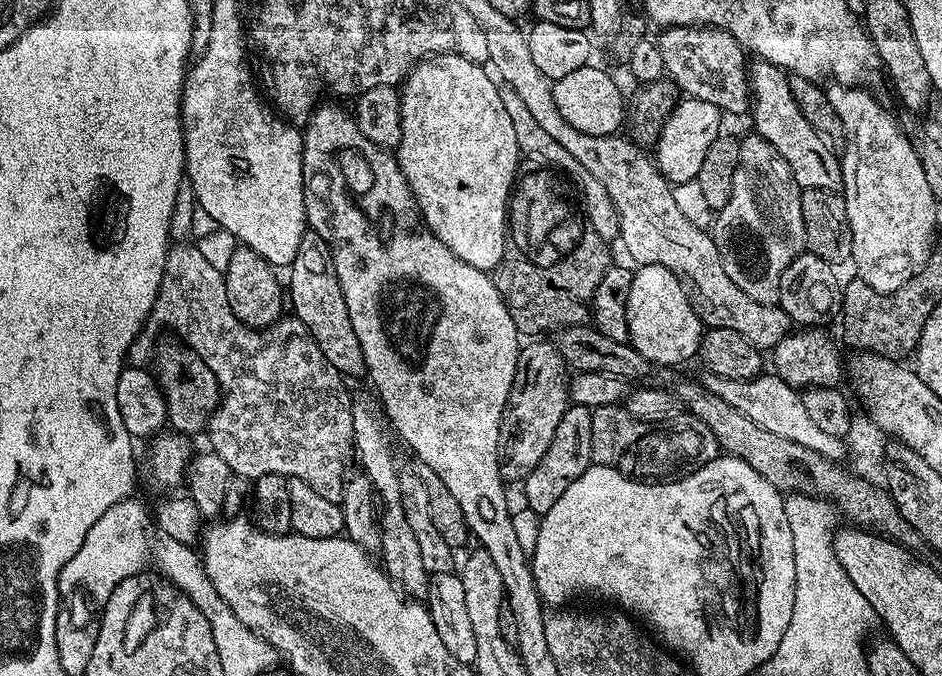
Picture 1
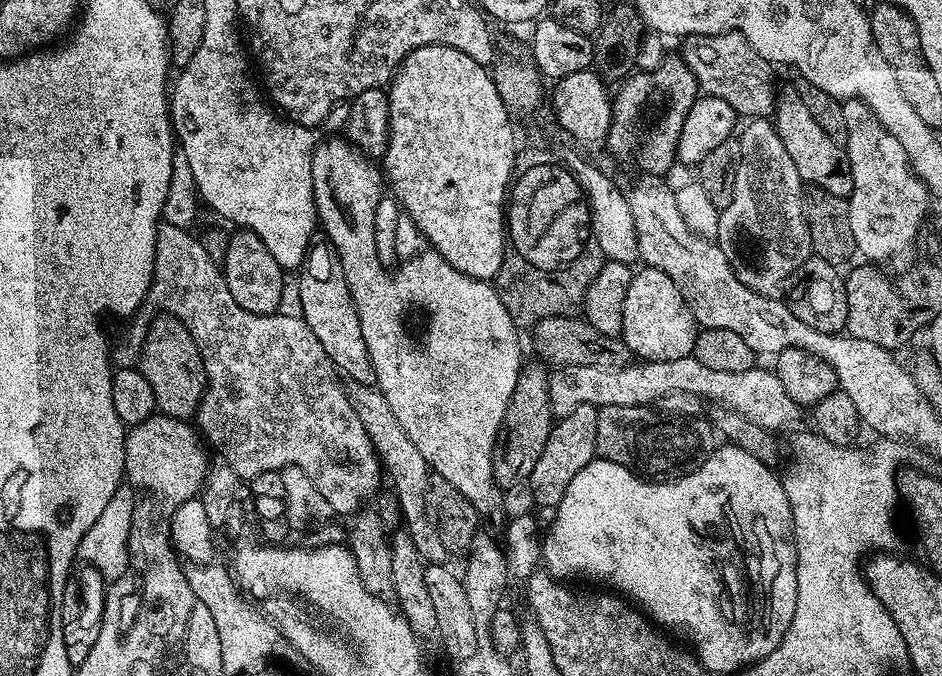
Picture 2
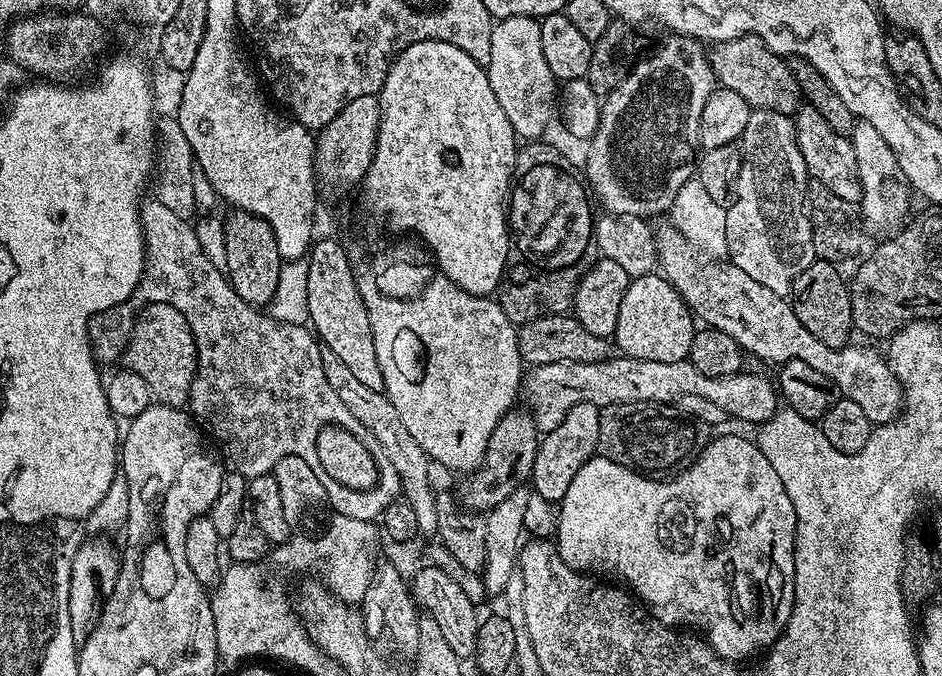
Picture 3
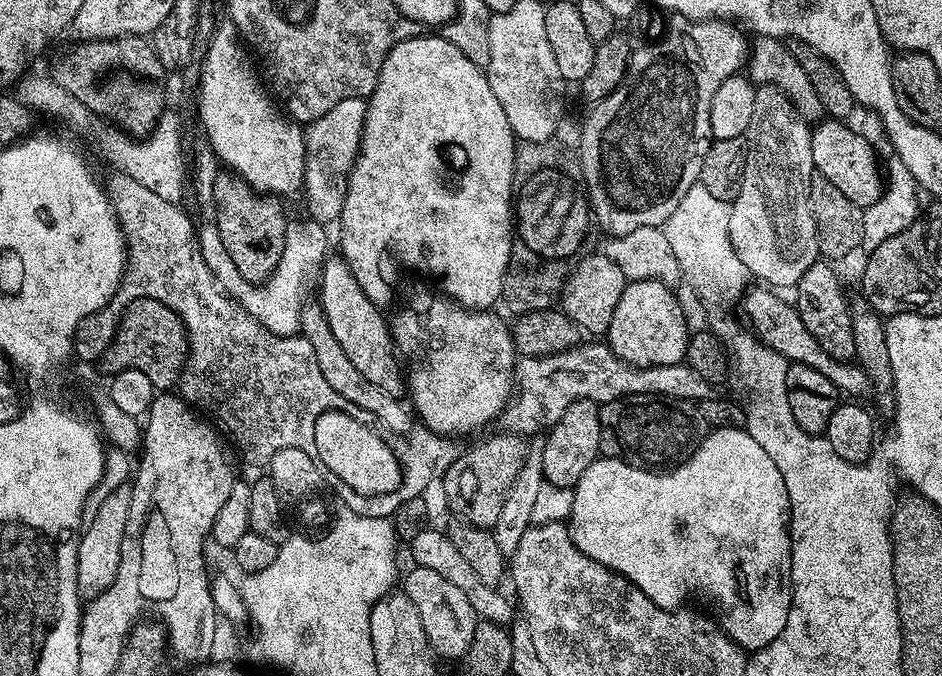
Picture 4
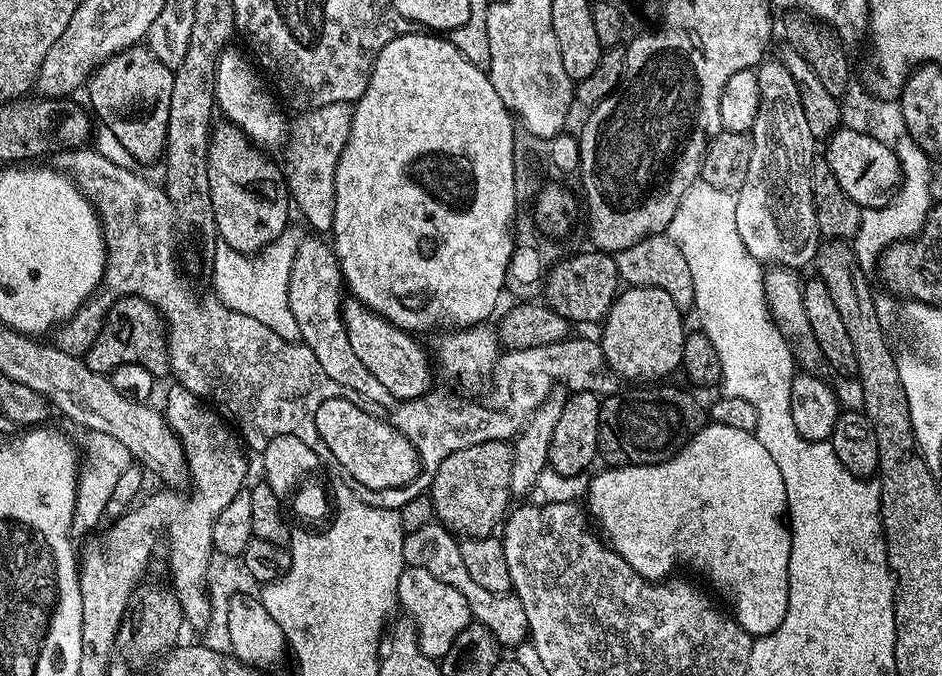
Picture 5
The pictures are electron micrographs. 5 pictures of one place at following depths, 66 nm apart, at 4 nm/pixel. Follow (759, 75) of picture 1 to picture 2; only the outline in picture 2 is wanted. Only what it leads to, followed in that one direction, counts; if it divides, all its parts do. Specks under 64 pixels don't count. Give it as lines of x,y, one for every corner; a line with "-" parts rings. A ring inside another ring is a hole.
788,86
779,93
774,105
774,123
778,130
778,138
782,138
782,146
786,146
786,154
798,166
798,174
805,185
830,190
830,194
847,197
852,192
852,175
845,149
837,140
830,138
822,126
818,126
810,110
800,101
798,94

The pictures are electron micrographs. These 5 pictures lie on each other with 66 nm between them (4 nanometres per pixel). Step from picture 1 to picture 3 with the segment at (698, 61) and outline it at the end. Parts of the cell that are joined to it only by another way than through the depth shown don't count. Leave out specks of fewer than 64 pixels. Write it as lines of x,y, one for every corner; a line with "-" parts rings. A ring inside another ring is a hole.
739,36
733,40
725,40
711,49
712,73
716,75
716,83
726,90
734,90
734,94
742,94
751,108
773,108
779,112
795,113
802,103
800,87
796,75
792,72
792,64
774,50
765,46
764,40
757,36

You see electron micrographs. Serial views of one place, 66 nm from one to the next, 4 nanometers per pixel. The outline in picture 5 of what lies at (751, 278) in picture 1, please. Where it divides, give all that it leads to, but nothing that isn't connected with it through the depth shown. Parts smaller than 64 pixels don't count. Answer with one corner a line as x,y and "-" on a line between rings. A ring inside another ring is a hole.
765,59
755,69
758,78
760,101
758,114
750,133
752,149
750,150
750,167
746,170
746,182
742,182
736,197
736,217
738,218
738,235
742,238
742,246
754,259
764,266
779,266
801,270
813,263
816,250
822,243
820,227
816,221
814,198
810,190
810,170
812,161
817,159
818,137
810,134
810,126
806,122
806,110
802,110
802,98
790,70
779,59

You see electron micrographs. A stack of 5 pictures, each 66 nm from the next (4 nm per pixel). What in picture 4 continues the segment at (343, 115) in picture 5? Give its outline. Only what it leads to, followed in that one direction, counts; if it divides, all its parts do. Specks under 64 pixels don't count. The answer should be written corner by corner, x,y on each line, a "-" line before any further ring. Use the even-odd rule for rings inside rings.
365,97
346,98
334,106
334,110
326,110
322,118
318,118
313,124
304,128
304,145
306,146
306,170
304,171
304,186
302,189
302,201
308,207
307,215
325,226
335,225
342,214
342,206
346,202
346,186
348,185
348,173
351,172
356,156
360,153
362,142
362,130
366,122
366,110
368,101

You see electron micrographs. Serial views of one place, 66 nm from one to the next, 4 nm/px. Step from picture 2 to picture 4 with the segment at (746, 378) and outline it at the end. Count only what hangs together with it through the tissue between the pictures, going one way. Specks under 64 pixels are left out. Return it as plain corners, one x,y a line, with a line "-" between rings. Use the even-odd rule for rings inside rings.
588,340
572,347
569,351
550,356
523,356
517,361
516,367
513,368
513,377
518,391
511,395
504,411
501,412
500,423
502,422
501,427
505,431
521,436
534,434
539,428
544,430
552,427
556,424
558,418
566,412
566,407
580,400
593,401
601,405
620,400
626,396
650,395
699,402
705,398
713,397
714,394
713,385
706,382
686,362
671,364
670,366
634,367
632,364
622,362
613,354
607,343
598,340

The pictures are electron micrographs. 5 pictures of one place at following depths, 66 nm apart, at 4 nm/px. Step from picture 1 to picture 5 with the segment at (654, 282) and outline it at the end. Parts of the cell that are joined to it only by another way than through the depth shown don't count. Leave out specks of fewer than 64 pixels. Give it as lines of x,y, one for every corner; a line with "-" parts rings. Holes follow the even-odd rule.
625,287
617,295
611,310
602,321
604,333
598,336
605,362
621,381
660,382
663,376
682,365
682,346
686,335
685,313
666,294
657,288

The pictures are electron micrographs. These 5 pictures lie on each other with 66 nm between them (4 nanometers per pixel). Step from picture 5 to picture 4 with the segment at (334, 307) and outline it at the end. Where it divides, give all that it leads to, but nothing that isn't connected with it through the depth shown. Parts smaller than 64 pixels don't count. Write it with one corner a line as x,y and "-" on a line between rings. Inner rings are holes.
305,303
300,319
300,332
308,339
310,346
314,346
314,358
318,358
318,367
322,370
322,378
326,378
326,382
330,382
330,386
334,386
334,390
340,395
341,401
345,405
353,404
354,407
369,412
382,427
389,428
392,432
401,432
401,434
408,432
410,428
409,409
407,407
404,409
399,404
401,401
397,397
386,394
386,390
376,388
370,382
366,382
366,378
362,378
362,374
358,374
354,362
350,362
350,358
338,344
338,338
334,336
330,322
327,321
327,314
319,303

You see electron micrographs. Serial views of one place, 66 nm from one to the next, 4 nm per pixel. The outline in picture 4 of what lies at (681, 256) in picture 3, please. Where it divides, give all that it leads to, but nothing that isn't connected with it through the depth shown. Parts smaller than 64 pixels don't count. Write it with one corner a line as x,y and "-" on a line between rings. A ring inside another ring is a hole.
768,286
756,287
760,288
749,287
742,297
744,316
749,324
747,327
754,333
756,339
785,356
791,363
814,366
814,370
818,370
818,374
826,374
826,378
830,378
830,382
834,382
834,386
845,397
860,398
858,396
864,391
866,393
869,391
868,376
859,364
830,358
830,354
826,354
826,350
822,350
818,342
814,342
814,334
810,334
810,330
802,326
802,318
796,313
795,307
789,301
787,304
780,297
783,295
779,291

